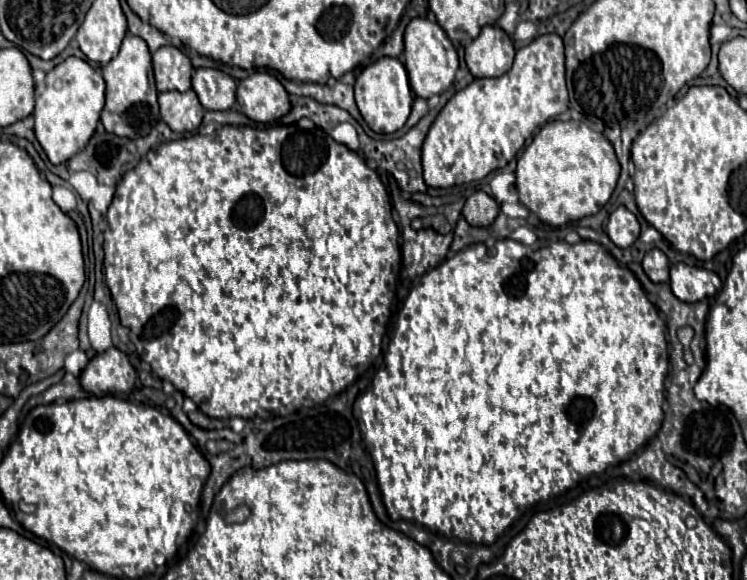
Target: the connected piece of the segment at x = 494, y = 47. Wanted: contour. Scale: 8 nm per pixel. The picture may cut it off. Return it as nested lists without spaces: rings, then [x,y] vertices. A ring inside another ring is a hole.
[[[484,26],[480,36],[466,46],[466,64],[476,78],[494,78],[510,70],[514,62],[514,40],[498,26]]]

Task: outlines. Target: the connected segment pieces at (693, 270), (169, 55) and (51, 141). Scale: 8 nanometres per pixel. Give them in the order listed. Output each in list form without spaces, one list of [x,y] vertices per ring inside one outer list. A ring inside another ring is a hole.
[[[674,264],[670,268],[670,288],[674,296],[682,302],[694,304],[704,298],[714,296],[722,287],[719,277],[707,269],[689,266],[686,264]]]
[[[162,46],[152,54],[156,86],[160,92],[186,92],[192,88],[194,66],[186,54],[174,46]]]
[[[74,56],[66,58],[62,64],[52,68],[42,84],[36,84],[36,106],[32,112],[34,132],[48,160],[54,166],[68,162],[92,138],[98,124],[98,114],[102,110],[102,102],[104,102],[102,76],[96,74],[86,60]]]

